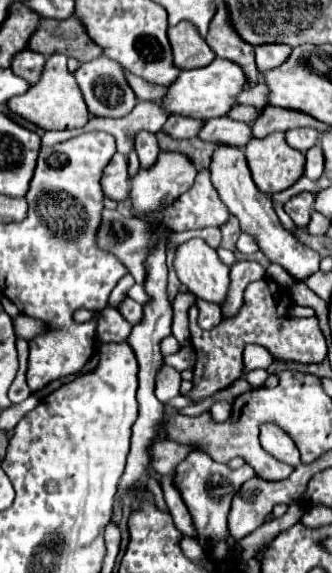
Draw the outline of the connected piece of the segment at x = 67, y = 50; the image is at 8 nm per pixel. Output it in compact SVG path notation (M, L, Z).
M41 18L37 24L37 32L29 38L27 44L29 50L39 52L43 56L51 54L65 54L69 58L83 62L95 60L103 54L103 50L89 40L79 20L53 20L53 18Z

